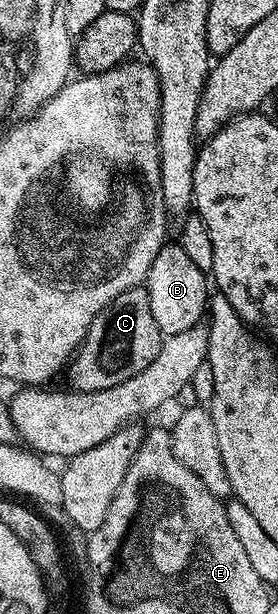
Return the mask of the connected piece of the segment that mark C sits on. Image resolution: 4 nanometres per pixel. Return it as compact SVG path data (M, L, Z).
M141 285L126 289L126 293L118 293L102 313L90 321L90 329L83 343L76 349L74 358L66 368L66 376L74 391L101 391L114 385L122 385L134 377L134 373L142 373L154 357L158 357L158 349L162 336L158 324L154 321L154 313L150 313L150 297L147 286Z

